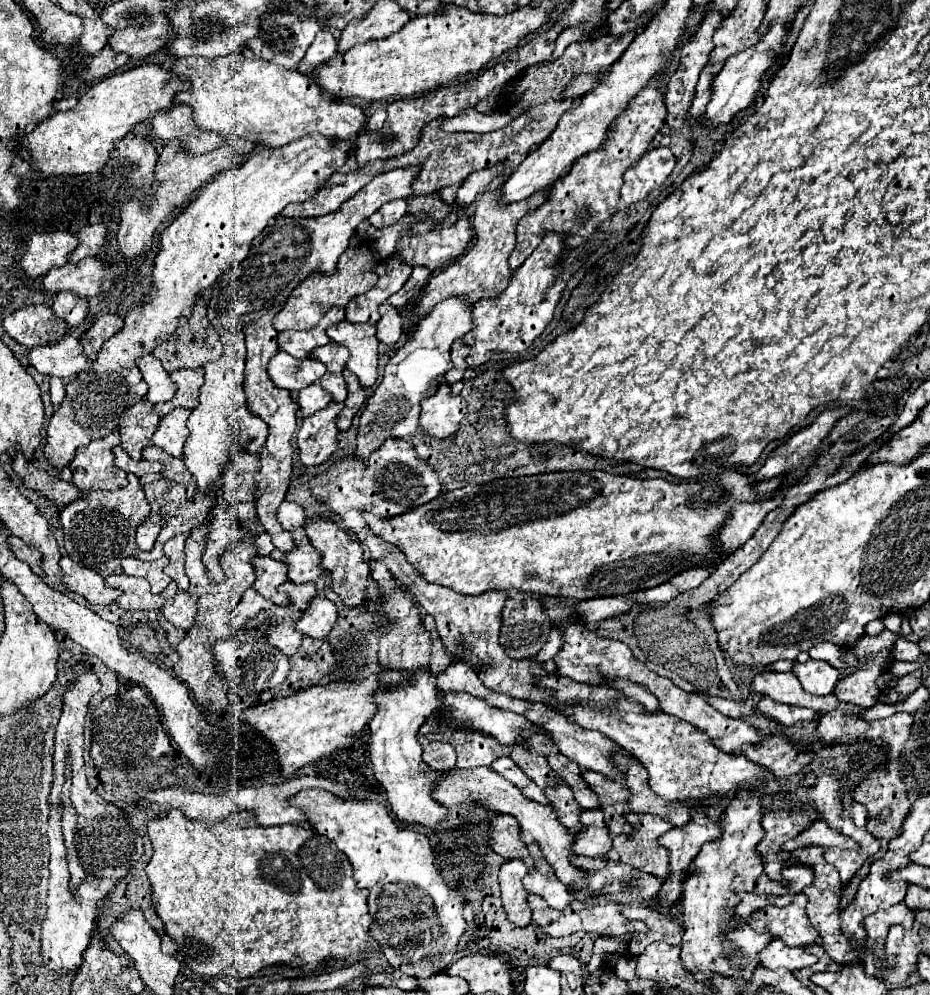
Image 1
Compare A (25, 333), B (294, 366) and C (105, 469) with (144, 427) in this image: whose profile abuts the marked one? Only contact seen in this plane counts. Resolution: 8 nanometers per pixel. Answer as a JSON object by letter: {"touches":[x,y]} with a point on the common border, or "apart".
{"A":"apart","B":"apart","C":{"touches":[120,435]}}

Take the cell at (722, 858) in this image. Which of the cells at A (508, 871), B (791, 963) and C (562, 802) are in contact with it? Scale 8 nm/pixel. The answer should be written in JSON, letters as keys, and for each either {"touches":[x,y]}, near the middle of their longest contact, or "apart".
{"A":"apart","B":{"touches":[762,950]},"C":"apart"}

